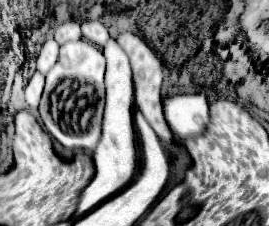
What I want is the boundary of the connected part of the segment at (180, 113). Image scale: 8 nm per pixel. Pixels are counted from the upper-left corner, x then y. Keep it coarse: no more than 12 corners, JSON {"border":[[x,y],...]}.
{"border":[[205,94],[163,100],[167,124],[179,142],[205,132]]}

